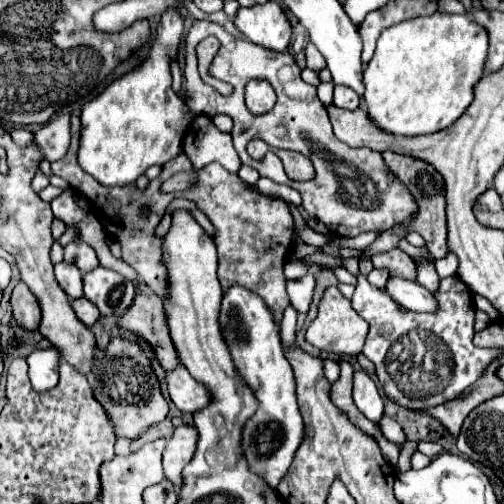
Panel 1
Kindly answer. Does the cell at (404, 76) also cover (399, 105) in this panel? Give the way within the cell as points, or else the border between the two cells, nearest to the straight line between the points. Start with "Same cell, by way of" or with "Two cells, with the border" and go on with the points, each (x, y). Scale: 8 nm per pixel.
Same cell, by way of (402, 91)

